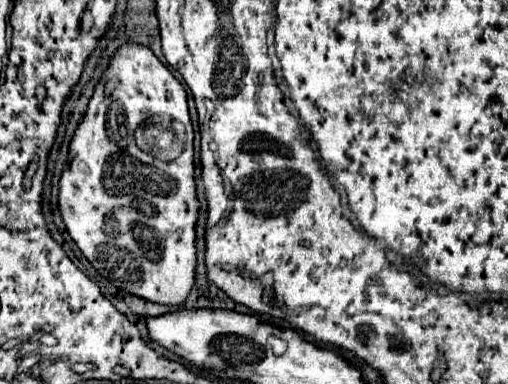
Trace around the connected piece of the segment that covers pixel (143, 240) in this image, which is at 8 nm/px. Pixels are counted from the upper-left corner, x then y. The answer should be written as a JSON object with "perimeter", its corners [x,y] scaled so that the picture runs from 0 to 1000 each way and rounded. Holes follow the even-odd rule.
{"perimeter":[[[244,117],[244,122],[236,122],[232,138],[220,154],[213,185],[205,190],[205,211],[193,216],[193,227],[185,237],[185,253],[177,258],[173,294],[161,310],[161,320],[154,326],[150,352],[146,352],[142,378],[138,378],[138,445],[126,445],[122,466],[118,466],[118,523],[114,523],[114,534],[118,534],[118,549],[122,549],[122,570],[126,570],[130,591],[134,591],[138,617],[150,628],[150,638],[169,664],[169,674],[181,685],[181,695],[189,695],[213,727],[220,721],[220,737],[232,742],[232,753],[240,753],[248,763],[260,763],[268,773],[280,773],[287,784],[303,784],[303,789],[319,789],[319,794],[358,794],[366,784],[366,773],[374,768],[374,758],[382,747],[382,732],[386,732],[386,576],[390,576],[390,555],[394,555],[394,529],[390,529],[390,513],[386,513],[386,471],[382,471],[382,336],[378,336],[378,315],[374,315],[374,294],[370,294],[366,237],[350,216],[350,206],[331,185],[331,174],[319,169],[315,154],[303,148],[303,138],[295,128],[287,128],[287,122],[280,122],[280,117]],[[311,294],[335,299],[343,315],[354,315],[362,326],[362,336],[366,336],[362,393],[339,419],[319,419],[319,414],[280,393],[268,378],[268,357],[264,357],[268,336],[291,305],[311,299]]]}

